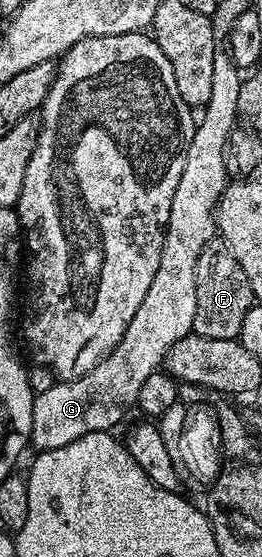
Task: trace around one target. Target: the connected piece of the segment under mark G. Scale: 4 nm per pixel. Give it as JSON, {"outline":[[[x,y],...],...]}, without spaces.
{"outline":[[[216,49],[213,96],[209,96],[206,106],[202,107],[200,114],[203,115],[198,115],[193,140],[189,140],[189,152],[185,152],[185,168],[181,171],[177,192],[173,192],[161,264],[157,264],[153,284],[149,284],[141,308],[137,308],[133,320],[129,320],[119,343],[89,373],[72,382],[56,381],[49,392],[36,394],[30,440],[36,451],[65,448],[65,444],[73,444],[73,440],[86,434],[114,431],[127,409],[138,403],[141,384],[164,365],[169,348],[192,333],[191,325],[197,312],[195,259],[217,234],[215,208],[229,181],[227,144],[239,118],[237,96],[242,83],[240,67],[232,60],[230,49]]]}

